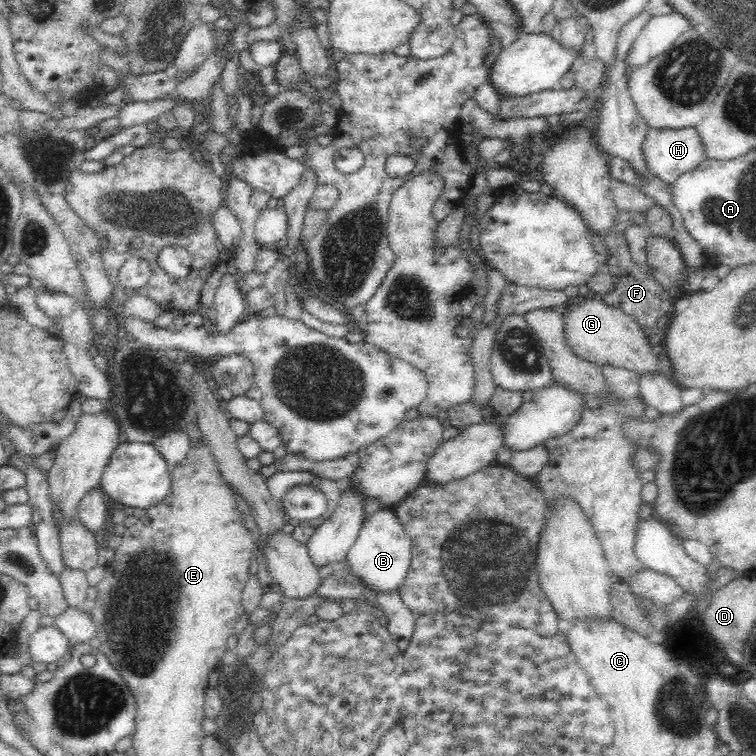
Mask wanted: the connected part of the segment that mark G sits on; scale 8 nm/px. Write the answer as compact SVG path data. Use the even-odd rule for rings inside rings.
M589 295L586 298L577 297L559 310L564 321L564 342L581 359L597 366L620 366L637 375L662 371L658 357L652 355L646 333L621 308L610 306L595 295Z

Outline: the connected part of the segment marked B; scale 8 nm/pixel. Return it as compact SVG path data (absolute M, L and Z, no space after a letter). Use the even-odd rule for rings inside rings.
M381 508L372 514L368 520L363 520L356 542L350 547L345 558L350 571L372 591L391 593L398 591L404 586L412 565L412 543L406 534L404 527L397 520L395 510Z

